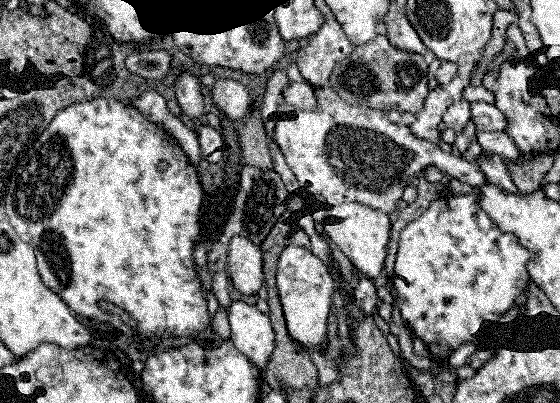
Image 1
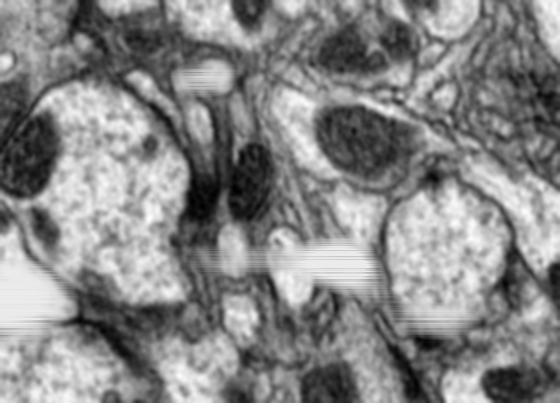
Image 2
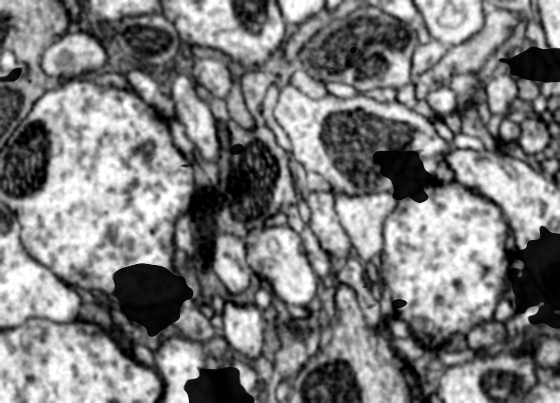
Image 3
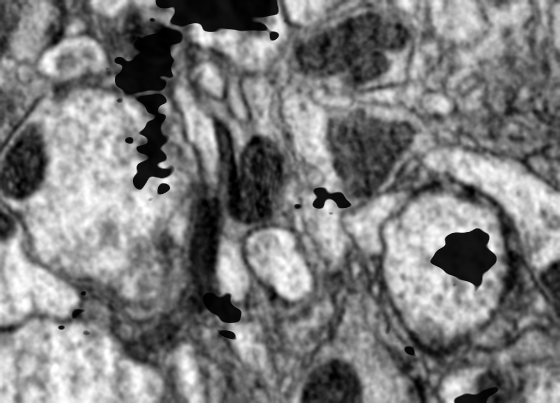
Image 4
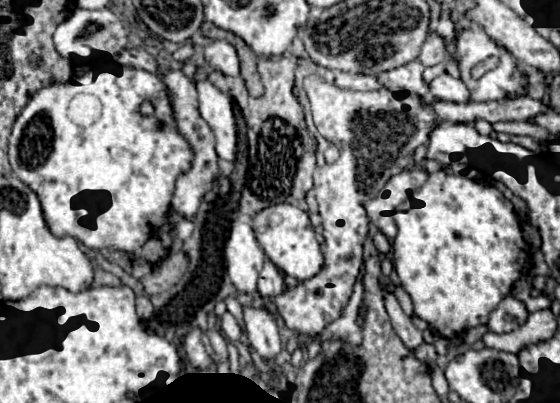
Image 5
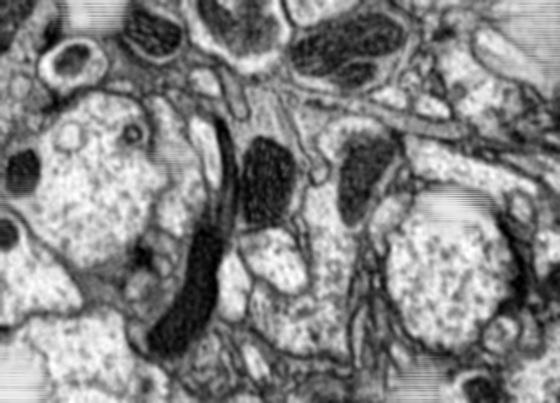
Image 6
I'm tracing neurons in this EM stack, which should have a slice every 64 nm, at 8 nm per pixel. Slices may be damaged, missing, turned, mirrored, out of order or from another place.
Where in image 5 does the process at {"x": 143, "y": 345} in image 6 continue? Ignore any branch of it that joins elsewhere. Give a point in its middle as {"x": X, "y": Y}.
{"x": 144, "y": 307}

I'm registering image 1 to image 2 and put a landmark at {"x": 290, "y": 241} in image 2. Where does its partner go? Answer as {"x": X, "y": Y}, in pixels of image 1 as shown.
{"x": 302, "y": 264}

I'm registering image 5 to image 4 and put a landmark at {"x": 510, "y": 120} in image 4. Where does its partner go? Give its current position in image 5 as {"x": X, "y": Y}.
{"x": 525, "y": 104}

